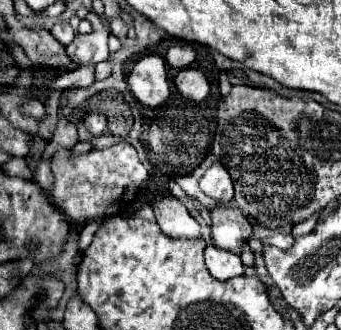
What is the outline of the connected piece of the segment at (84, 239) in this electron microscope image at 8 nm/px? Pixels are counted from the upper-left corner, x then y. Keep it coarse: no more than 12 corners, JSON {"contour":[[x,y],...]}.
{"contour":[[106,219],[91,221],[80,231],[79,248],[91,244],[94,233]]}

